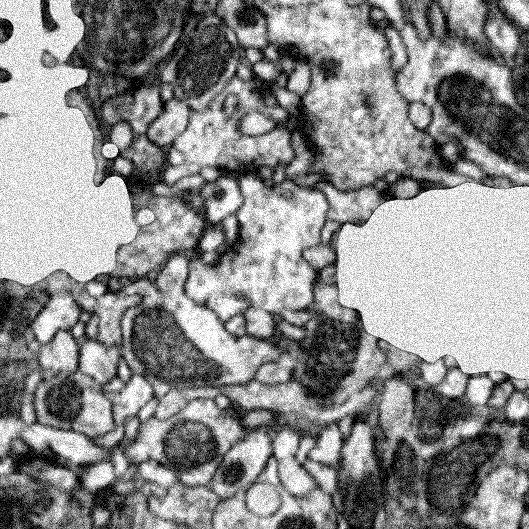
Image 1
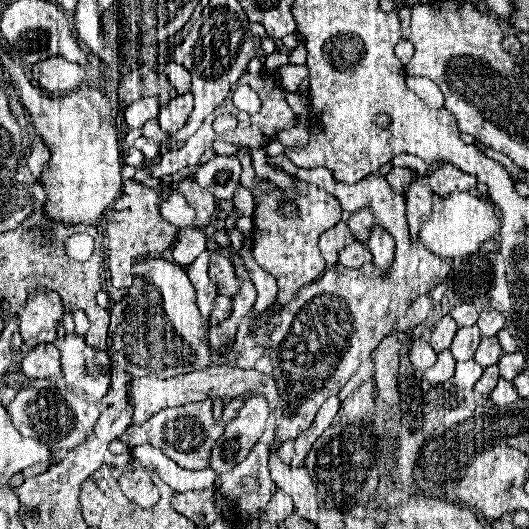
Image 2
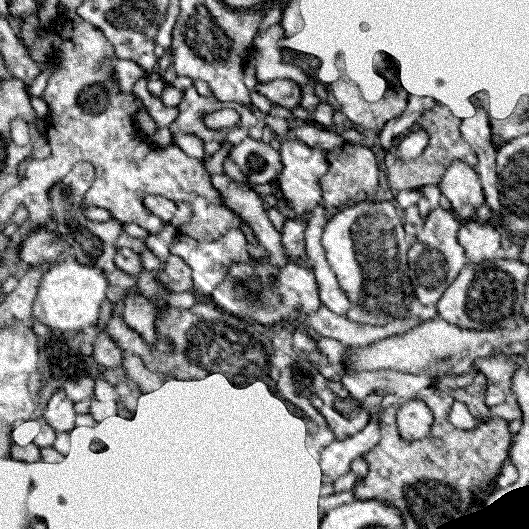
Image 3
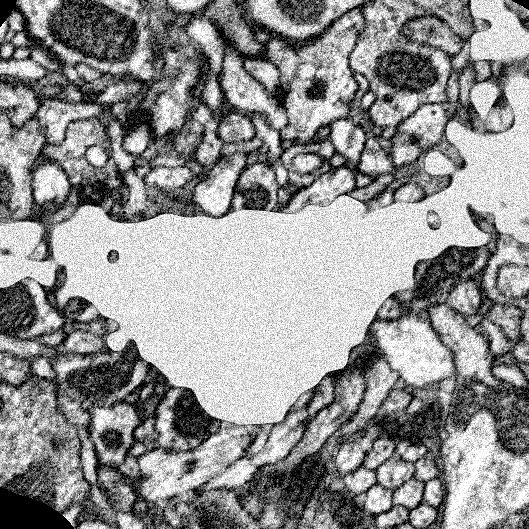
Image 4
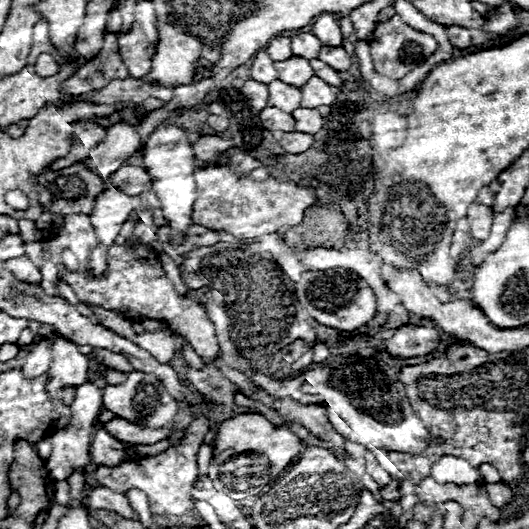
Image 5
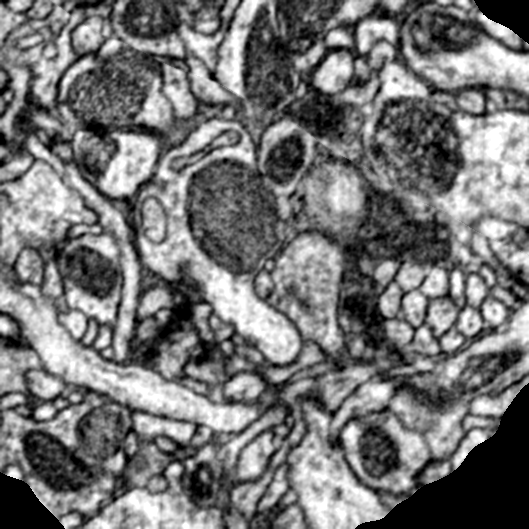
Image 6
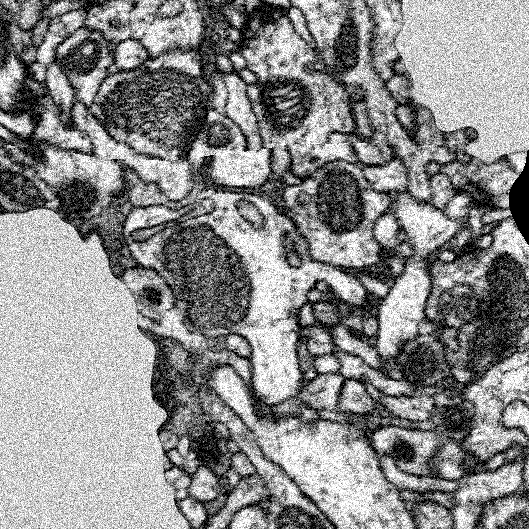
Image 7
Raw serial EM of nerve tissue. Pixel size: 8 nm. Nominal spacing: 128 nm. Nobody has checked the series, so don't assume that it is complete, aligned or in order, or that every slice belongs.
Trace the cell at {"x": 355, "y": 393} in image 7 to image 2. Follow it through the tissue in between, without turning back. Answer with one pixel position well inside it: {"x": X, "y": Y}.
{"x": 362, "y": 222}

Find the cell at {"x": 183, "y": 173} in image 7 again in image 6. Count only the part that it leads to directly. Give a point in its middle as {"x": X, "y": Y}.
{"x": 184, "y": 103}

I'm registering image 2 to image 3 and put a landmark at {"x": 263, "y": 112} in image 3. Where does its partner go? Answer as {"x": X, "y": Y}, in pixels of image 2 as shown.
{"x": 192, "y": 128}

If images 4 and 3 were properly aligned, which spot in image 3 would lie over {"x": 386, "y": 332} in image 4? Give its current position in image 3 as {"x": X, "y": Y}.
{"x": 115, "y": 276}

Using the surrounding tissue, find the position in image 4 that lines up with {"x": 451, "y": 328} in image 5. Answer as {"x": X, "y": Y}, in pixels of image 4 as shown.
{"x": 106, "y": 484}

